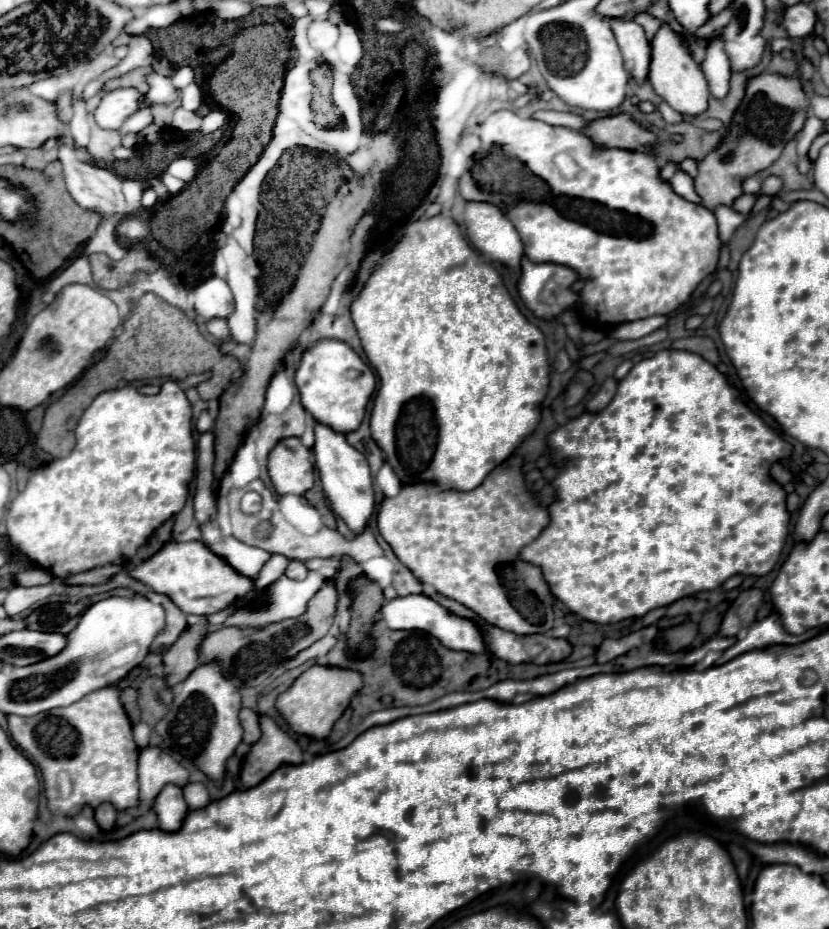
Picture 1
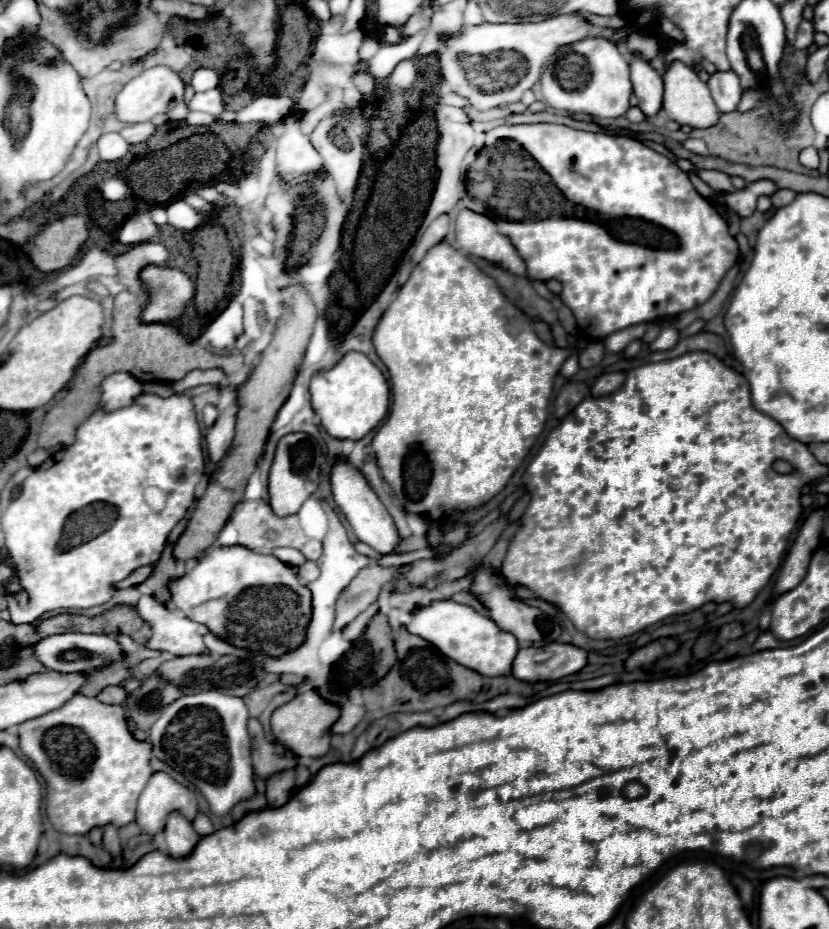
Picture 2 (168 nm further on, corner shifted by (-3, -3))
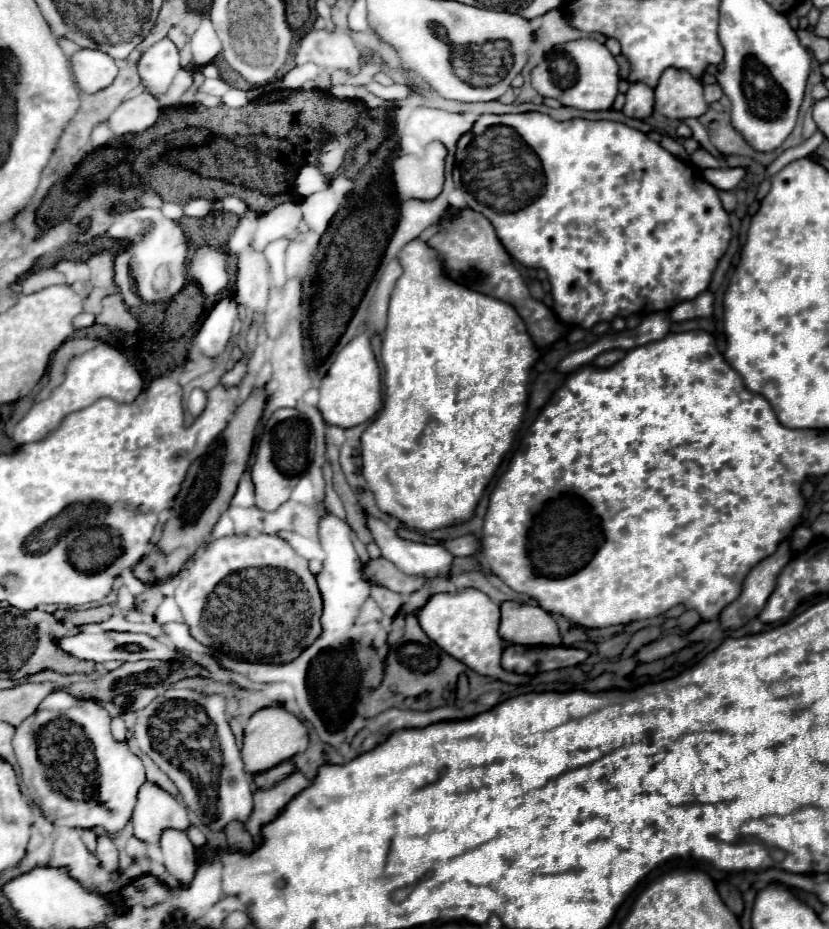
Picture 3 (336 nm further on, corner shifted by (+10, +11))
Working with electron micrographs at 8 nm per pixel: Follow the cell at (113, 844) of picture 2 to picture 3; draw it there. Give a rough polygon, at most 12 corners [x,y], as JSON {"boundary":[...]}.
{"boundary":[[97,836],[97,858],[117,870],[117,848],[109,836]]}

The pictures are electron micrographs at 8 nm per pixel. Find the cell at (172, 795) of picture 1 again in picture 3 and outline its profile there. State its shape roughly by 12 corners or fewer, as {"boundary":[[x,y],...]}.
{"boundary":[[163,830],[167,872],[187,886],[197,868],[195,846],[183,830]]}

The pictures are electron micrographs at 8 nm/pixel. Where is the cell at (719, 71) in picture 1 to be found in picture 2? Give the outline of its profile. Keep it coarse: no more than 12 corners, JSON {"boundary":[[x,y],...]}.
{"boundary":[[732,70],[712,74],[708,88],[720,112],[734,112],[742,86]]}

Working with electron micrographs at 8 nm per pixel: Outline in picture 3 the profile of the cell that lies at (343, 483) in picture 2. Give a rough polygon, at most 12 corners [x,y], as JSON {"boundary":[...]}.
{"boundary":[[365,514],[381,556],[405,574],[449,572],[443,544],[399,538],[387,522]]}

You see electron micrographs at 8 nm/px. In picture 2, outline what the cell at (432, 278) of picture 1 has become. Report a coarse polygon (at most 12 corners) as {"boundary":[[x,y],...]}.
{"boundary":[[436,244],[374,330],[372,448],[442,524],[540,436],[548,348]]}

